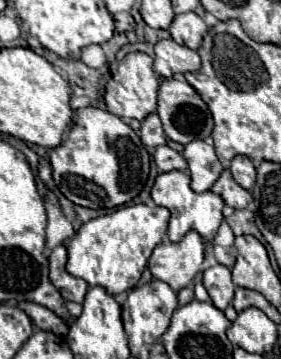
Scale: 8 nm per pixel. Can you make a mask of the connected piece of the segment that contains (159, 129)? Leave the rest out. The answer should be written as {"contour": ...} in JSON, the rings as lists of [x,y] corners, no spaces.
{"contour":[[[157,112],[149,114],[145,120],[143,120],[143,126],[141,126],[141,140],[147,148],[157,148],[161,144],[167,142],[167,136],[163,132],[163,126],[161,126],[161,120],[157,116]]]}

